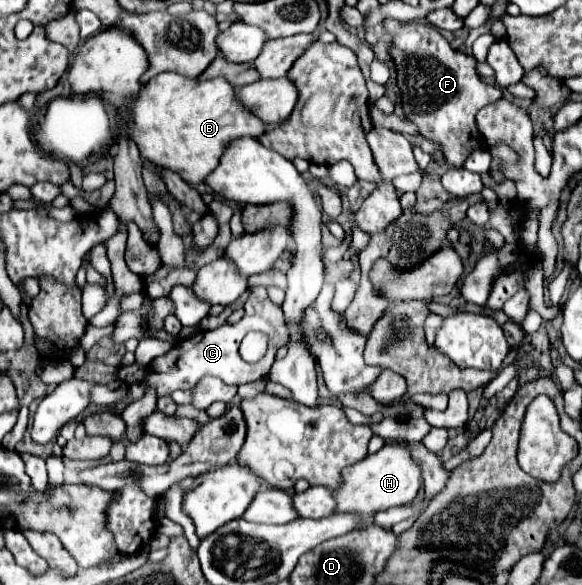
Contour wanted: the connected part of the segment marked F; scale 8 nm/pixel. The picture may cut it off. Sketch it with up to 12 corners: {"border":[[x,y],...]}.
{"border":[[385,19],[405,117],[461,167],[501,89],[433,25]]}

